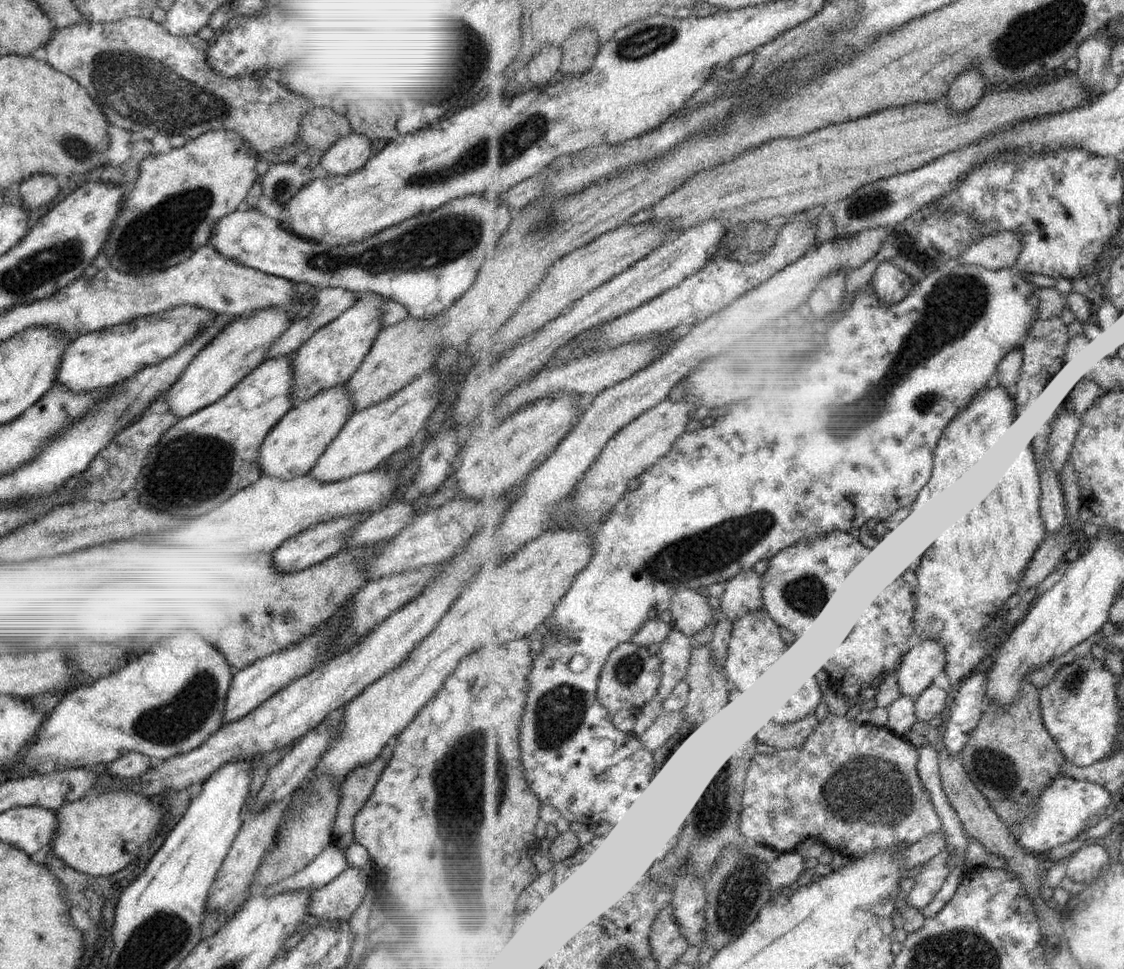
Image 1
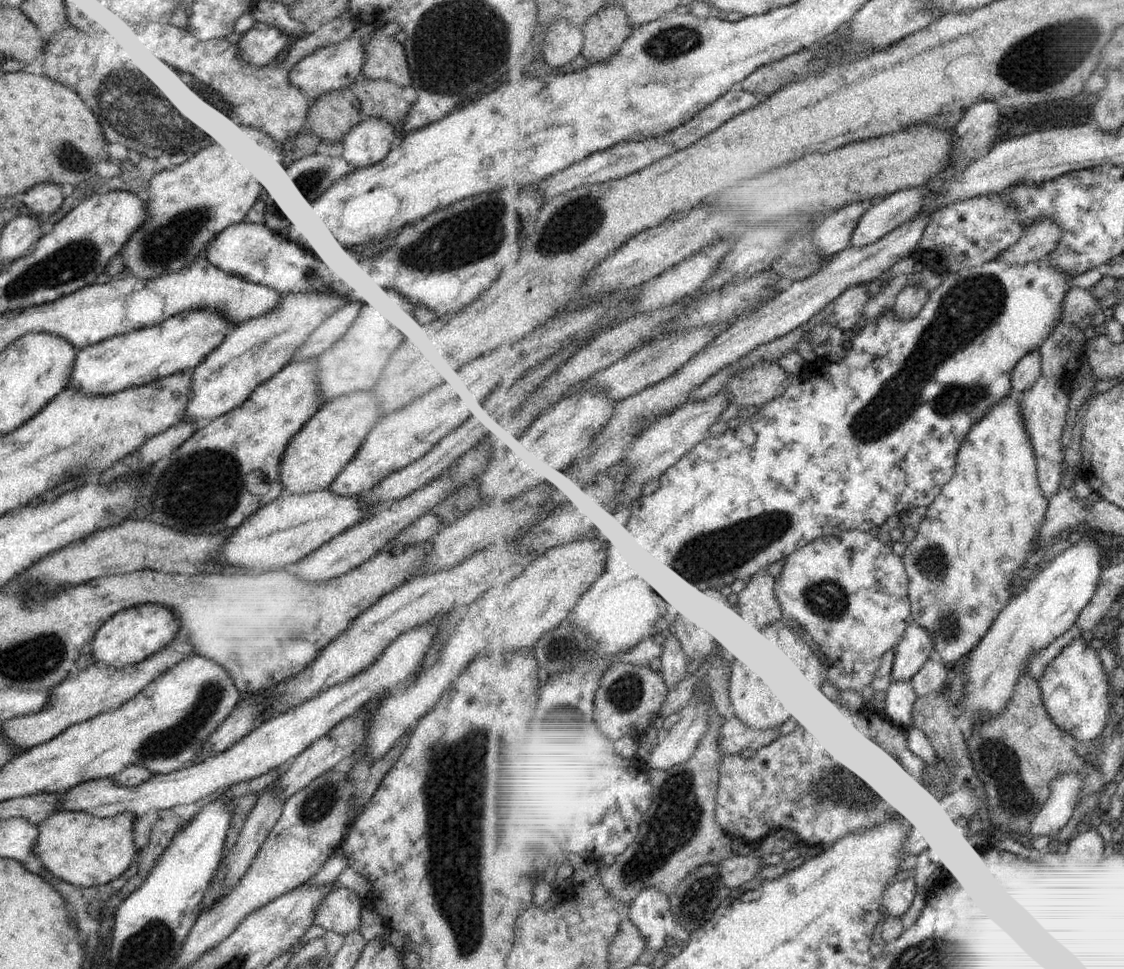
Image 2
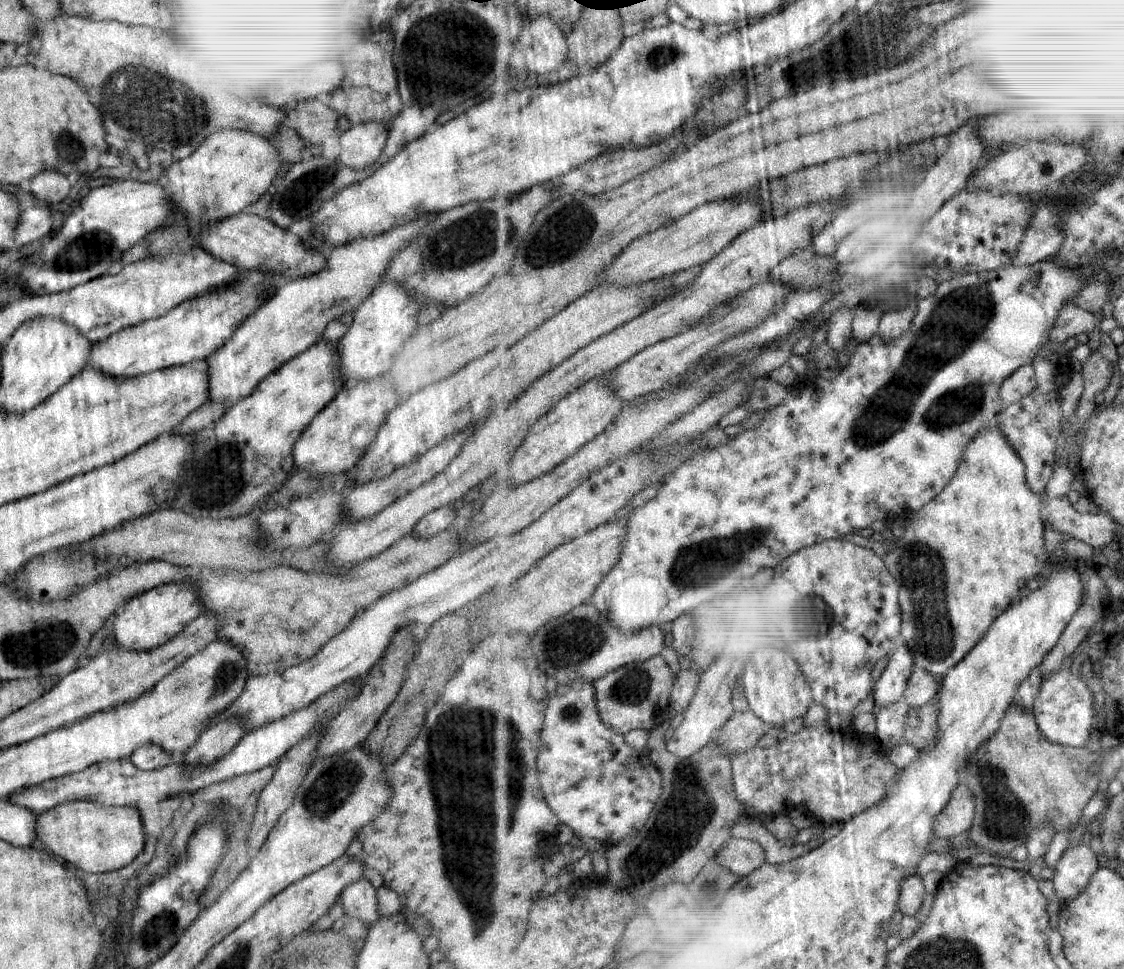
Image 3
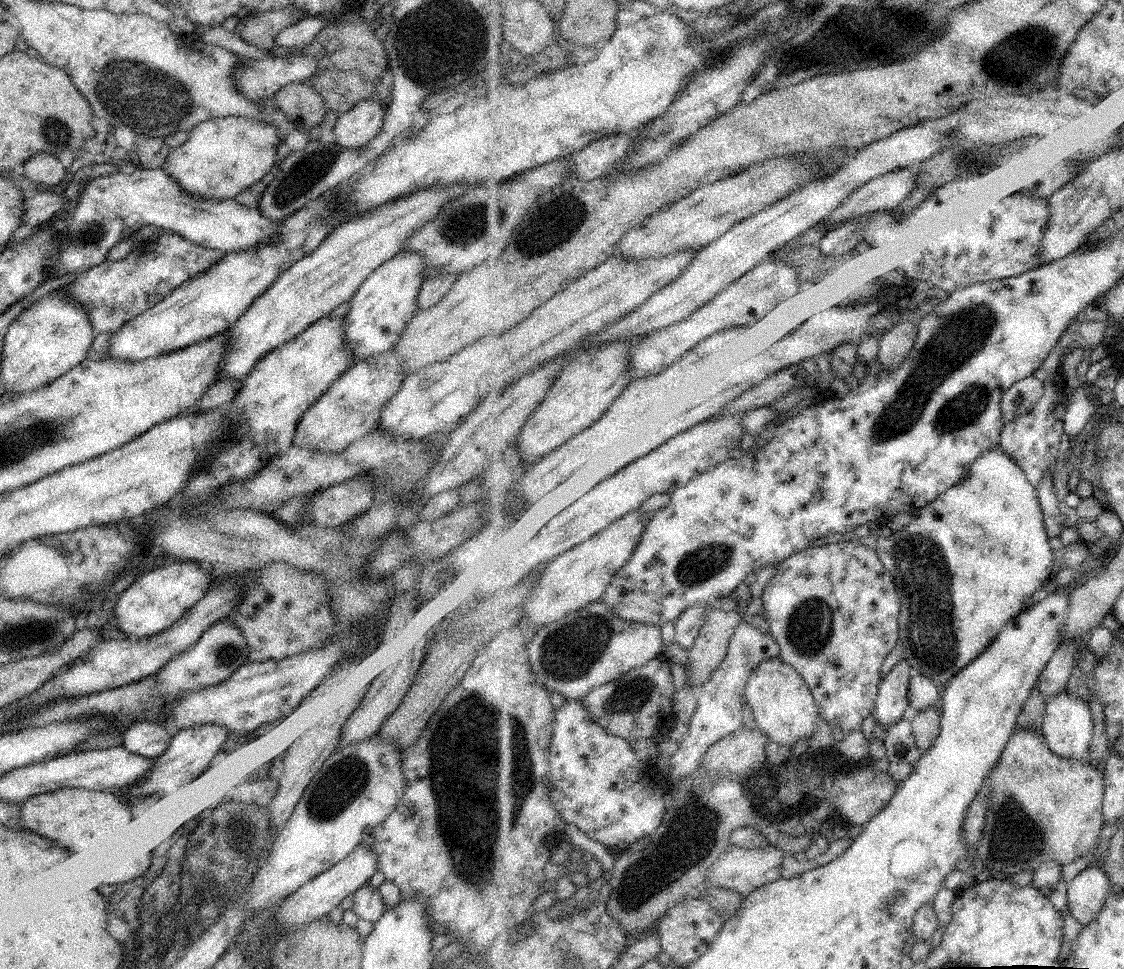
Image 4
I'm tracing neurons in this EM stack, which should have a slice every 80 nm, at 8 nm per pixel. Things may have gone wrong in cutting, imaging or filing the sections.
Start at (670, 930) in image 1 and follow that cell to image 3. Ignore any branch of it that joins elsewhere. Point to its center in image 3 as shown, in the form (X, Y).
(642, 934)

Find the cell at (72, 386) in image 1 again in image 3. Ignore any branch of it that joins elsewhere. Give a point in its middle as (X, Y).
(192, 332)

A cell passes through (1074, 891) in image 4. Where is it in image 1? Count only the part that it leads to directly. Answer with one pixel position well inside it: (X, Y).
(1091, 862)

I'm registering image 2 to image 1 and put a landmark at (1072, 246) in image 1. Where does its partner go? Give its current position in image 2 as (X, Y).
(1091, 249)

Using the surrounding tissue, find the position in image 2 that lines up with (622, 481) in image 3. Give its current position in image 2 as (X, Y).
(628, 475)

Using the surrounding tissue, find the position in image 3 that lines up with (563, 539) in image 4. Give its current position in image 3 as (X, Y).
(559, 533)

